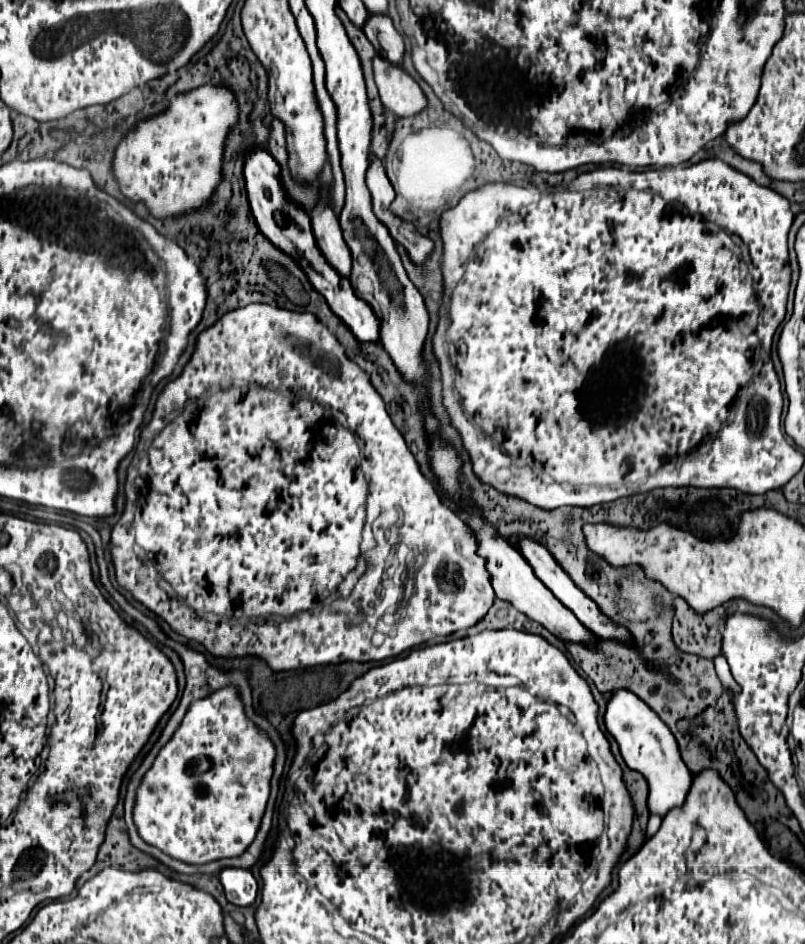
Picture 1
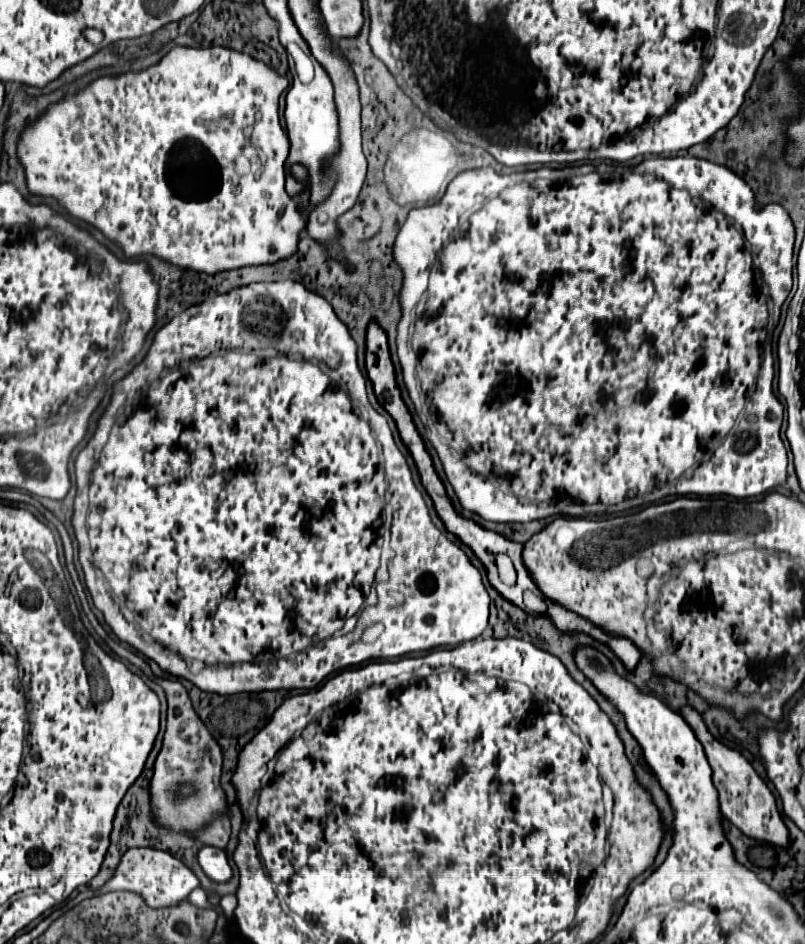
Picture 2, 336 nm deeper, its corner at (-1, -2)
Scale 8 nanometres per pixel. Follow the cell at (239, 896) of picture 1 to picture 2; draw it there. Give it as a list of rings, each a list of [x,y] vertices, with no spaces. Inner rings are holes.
[[[208,845],[202,847],[198,851],[198,863],[204,869],[204,873],[216,883],[226,883],[232,877],[232,867],[228,863],[228,857],[218,847],[208,847]]]

